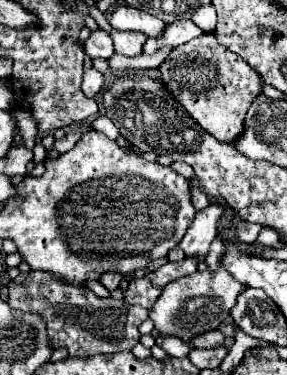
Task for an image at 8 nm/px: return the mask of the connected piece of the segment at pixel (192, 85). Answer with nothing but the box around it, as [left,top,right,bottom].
[161,33,261,143]

